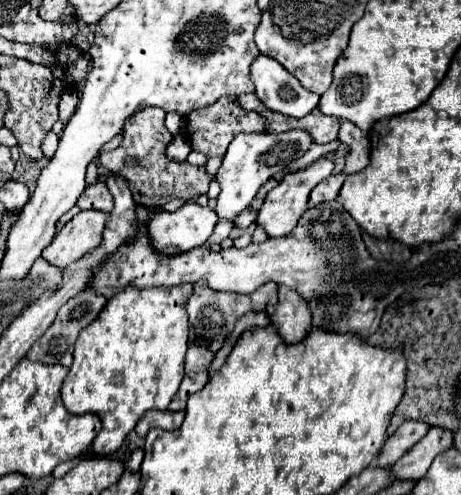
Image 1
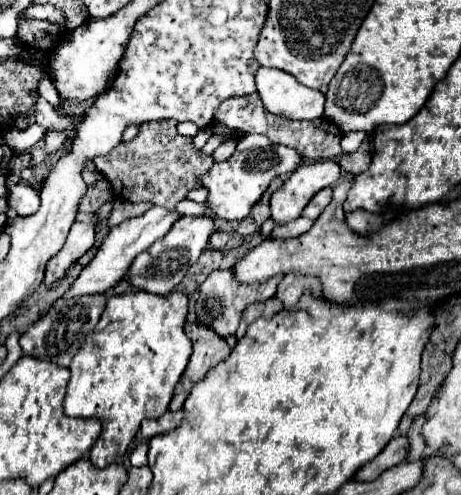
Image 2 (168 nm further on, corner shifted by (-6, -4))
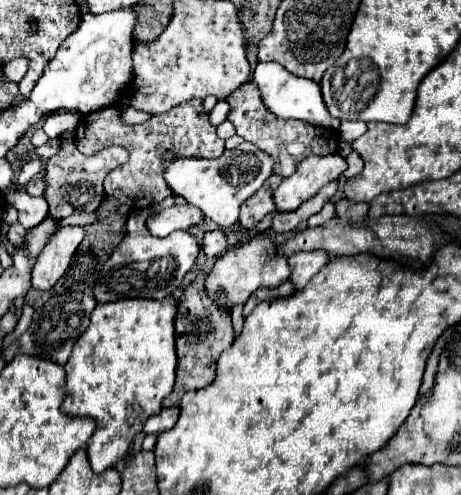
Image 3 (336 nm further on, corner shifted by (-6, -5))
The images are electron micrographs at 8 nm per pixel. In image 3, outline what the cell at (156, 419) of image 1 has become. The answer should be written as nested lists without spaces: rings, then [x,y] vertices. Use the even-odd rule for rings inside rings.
[[[178,406],[162,408],[161,414],[151,416],[151,418],[145,422],[143,432],[145,432],[145,434],[161,434],[161,432],[173,428],[175,422],[177,422],[177,416],[179,416],[179,413],[180,410]]]

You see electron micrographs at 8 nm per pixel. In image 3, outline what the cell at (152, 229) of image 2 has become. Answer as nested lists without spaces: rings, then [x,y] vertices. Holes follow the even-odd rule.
[[[185,204],[185,206],[173,206],[167,210],[149,214],[145,226],[153,236],[163,238],[175,230],[189,230],[201,220],[203,220],[203,212],[191,204]]]

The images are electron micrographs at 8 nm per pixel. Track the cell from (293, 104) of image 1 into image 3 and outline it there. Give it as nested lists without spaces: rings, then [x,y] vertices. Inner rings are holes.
[[[259,62],[257,68],[253,70],[253,80],[257,82],[257,86],[261,90],[263,104],[277,118],[295,118],[295,120],[303,120],[303,122],[309,122],[315,126],[339,128],[339,120],[331,118],[331,114],[327,112],[327,108],[323,104],[321,86],[317,82],[311,82],[307,78],[299,78],[275,62]]]

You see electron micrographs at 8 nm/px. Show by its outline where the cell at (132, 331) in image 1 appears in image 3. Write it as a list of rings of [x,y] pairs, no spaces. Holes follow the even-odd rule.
[[[173,296],[165,298],[165,300],[141,300],[141,298],[127,298],[127,300],[119,300],[119,302],[107,302],[107,304],[97,304],[93,314],[91,314],[91,324],[89,328],[83,332],[83,336],[75,342],[75,348],[69,356],[69,362],[65,364],[65,372],[67,372],[67,398],[63,400],[61,404],[61,410],[65,414],[71,414],[71,416],[91,416],[97,420],[97,430],[95,434],[91,436],[89,444],[87,444],[87,458],[89,458],[89,464],[91,464],[91,470],[95,474],[107,470],[107,468],[113,468],[117,466],[117,462],[121,462],[133,442],[133,438],[141,432],[145,420],[153,414],[159,414],[161,412],[161,402],[167,394],[171,394],[173,390],[173,382],[175,382],[175,366],[177,366],[177,354],[175,354],[175,314],[177,314],[179,306],[177,306],[177,300]]]

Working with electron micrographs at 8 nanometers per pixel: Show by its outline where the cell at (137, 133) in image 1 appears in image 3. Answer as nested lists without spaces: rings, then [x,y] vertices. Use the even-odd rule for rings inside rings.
[[[191,100],[183,106],[177,106],[175,110],[169,110],[167,114],[151,116],[139,126],[125,126],[117,120],[117,108],[107,106],[85,114],[79,120],[79,126],[75,130],[75,146],[87,156],[93,156],[109,146],[123,146],[129,152],[129,160],[123,166],[117,166],[111,174],[107,174],[103,182],[105,194],[135,208],[149,208],[163,202],[167,196],[173,196],[171,188],[163,178],[163,168],[167,166],[167,162],[185,156],[219,158],[223,154],[225,142],[217,138],[215,126],[207,122],[207,116],[199,116],[199,110],[201,100]]]

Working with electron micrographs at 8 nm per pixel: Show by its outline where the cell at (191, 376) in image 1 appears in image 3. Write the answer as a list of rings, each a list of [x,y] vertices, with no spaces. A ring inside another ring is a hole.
[[[199,276],[195,282],[191,282],[185,292],[183,298],[179,300],[179,314],[175,318],[175,344],[177,344],[177,358],[179,358],[179,366],[177,366],[177,380],[175,380],[175,388],[173,392],[163,400],[163,406],[177,406],[183,398],[185,392],[189,390],[199,390],[205,388],[213,376],[215,376],[215,364],[217,358],[223,350],[227,350],[235,336],[233,336],[233,326],[231,326],[231,318],[227,314],[227,310],[217,308],[205,294],[205,284],[203,284],[203,276]]]

